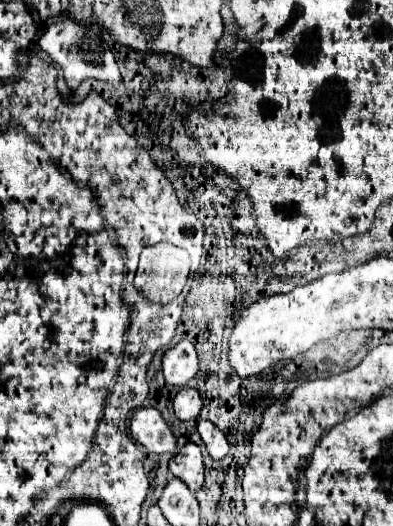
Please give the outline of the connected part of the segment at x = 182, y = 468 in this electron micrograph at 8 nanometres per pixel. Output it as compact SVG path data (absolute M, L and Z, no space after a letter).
M188 442L178 454L174 454L170 460L170 472L176 478L184 480L190 490L200 490L204 484L204 464L200 446Z

